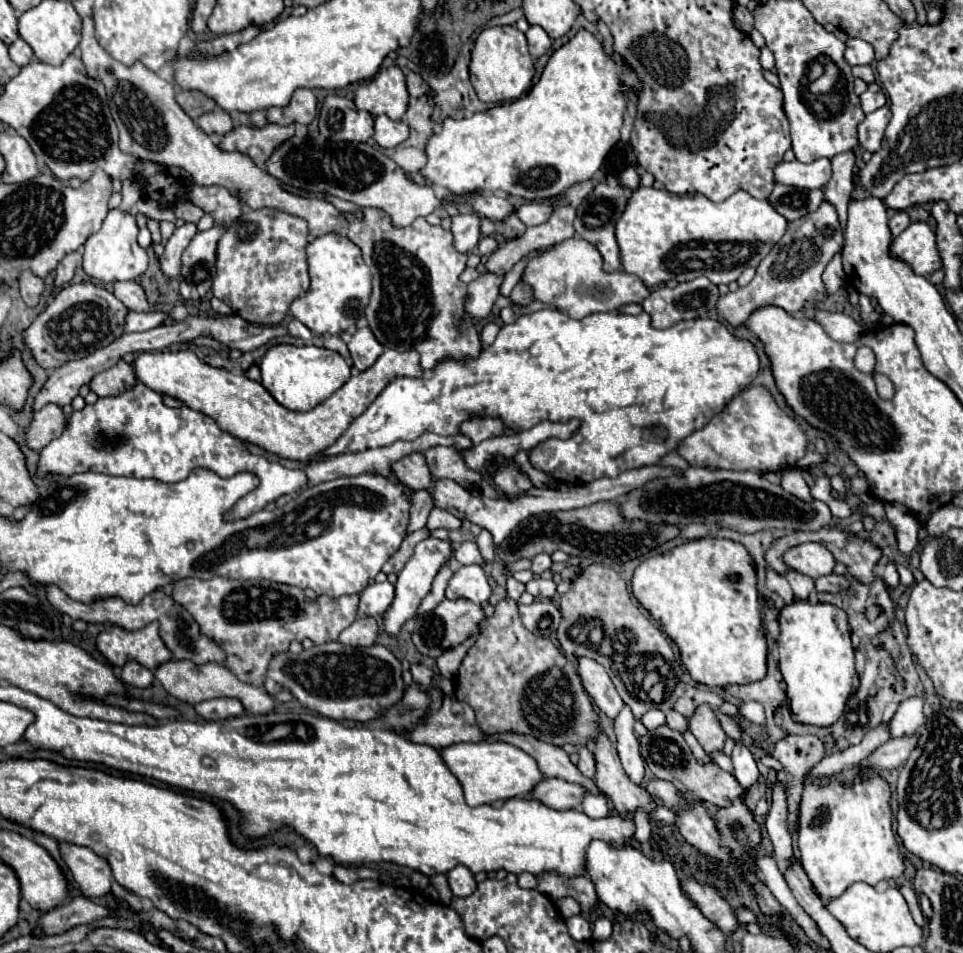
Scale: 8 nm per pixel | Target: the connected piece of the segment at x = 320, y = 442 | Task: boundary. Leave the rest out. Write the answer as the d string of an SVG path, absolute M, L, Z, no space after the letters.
M387 349L369 369L353 373L349 381L337 389L329 399L319 403L311 411L289 411L281 407L269 391L257 381L245 375L235 375L225 369L211 367L203 363L193 351L173 351L173 353L141 353L133 363L137 379L141 379L149 389L161 391L163 395L173 395L187 403L191 409L201 411L211 417L219 429L229 435L265 447L285 459L295 461L321 461L323 451L329 449L357 419L369 403L397 377L423 377L417 351L399 353Z

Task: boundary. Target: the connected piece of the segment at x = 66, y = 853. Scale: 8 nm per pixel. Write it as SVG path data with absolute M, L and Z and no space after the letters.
M61 843L61 857L67 863L79 891L87 897L105 897L111 893L113 871L109 863L87 847Z

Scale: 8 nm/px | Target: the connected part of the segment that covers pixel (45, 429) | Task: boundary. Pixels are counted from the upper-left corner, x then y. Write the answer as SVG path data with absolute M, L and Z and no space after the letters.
M49 403L41 411L33 415L31 425L27 427L27 445L35 451L41 451L51 439L59 437L63 429L67 427L69 415L63 411L63 407Z

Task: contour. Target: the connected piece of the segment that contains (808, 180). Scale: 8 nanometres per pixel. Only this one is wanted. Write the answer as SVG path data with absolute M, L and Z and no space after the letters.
M817 159L813 163L801 163L801 161L783 161L775 167L775 181L803 187L803 189L823 189L825 183L831 179L831 161L829 159Z

